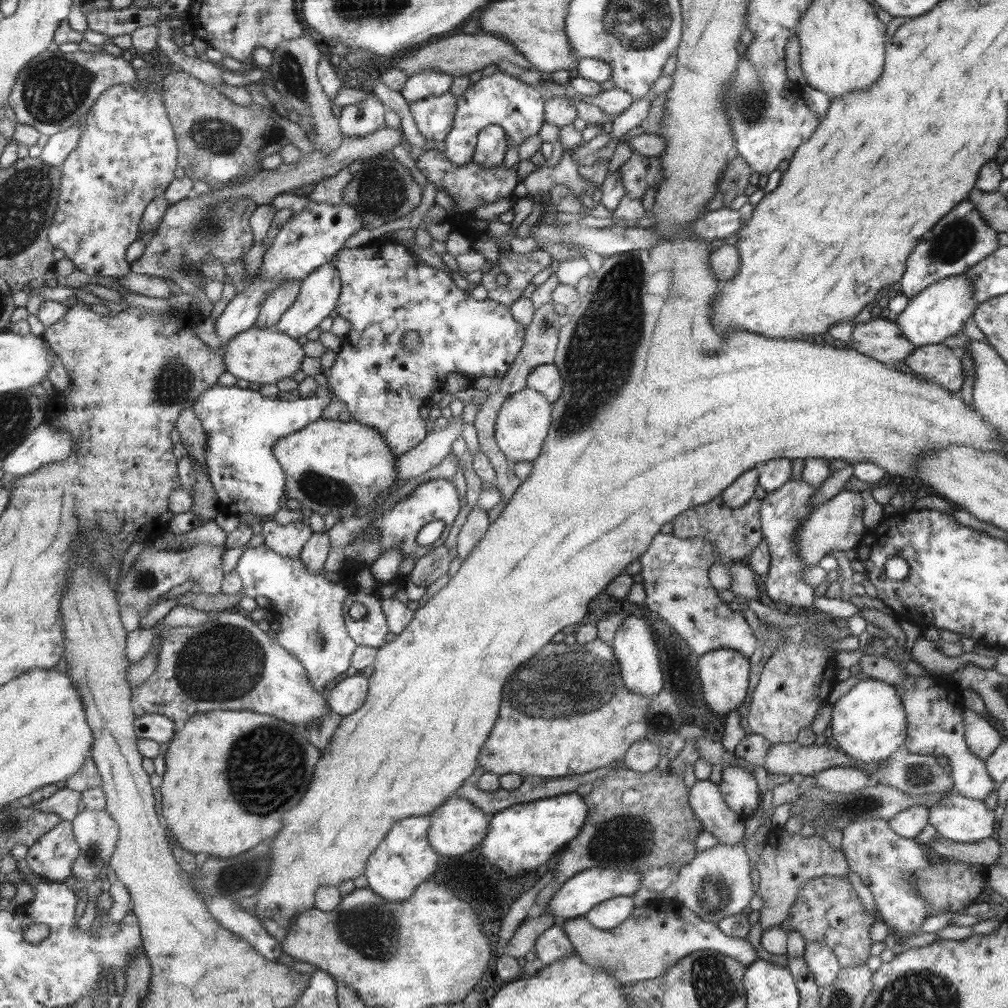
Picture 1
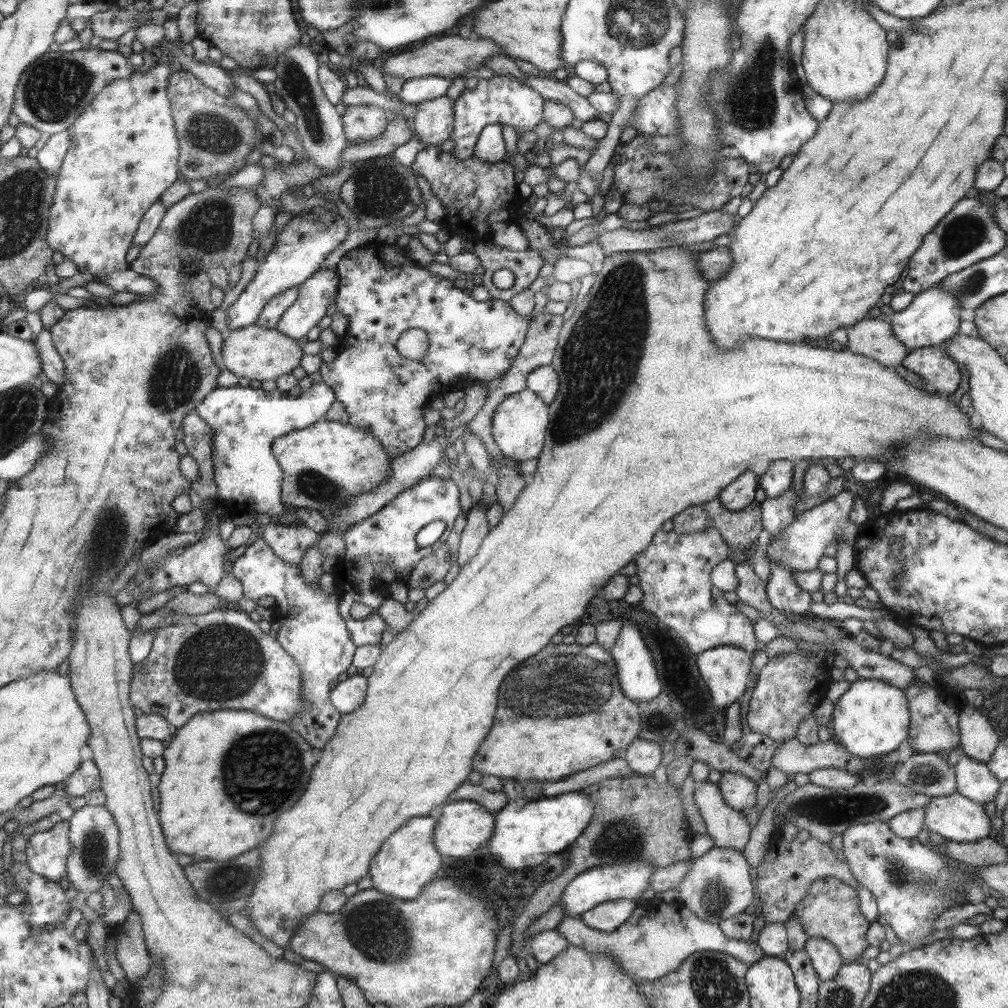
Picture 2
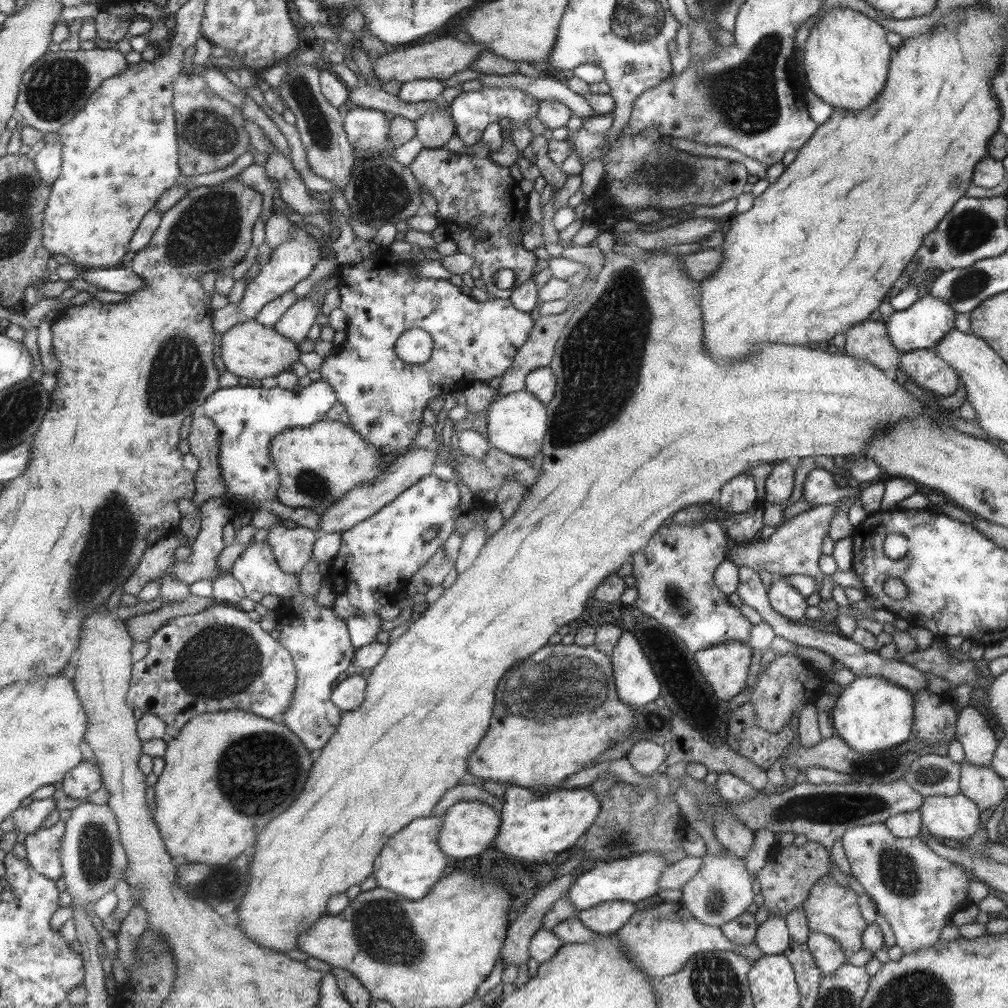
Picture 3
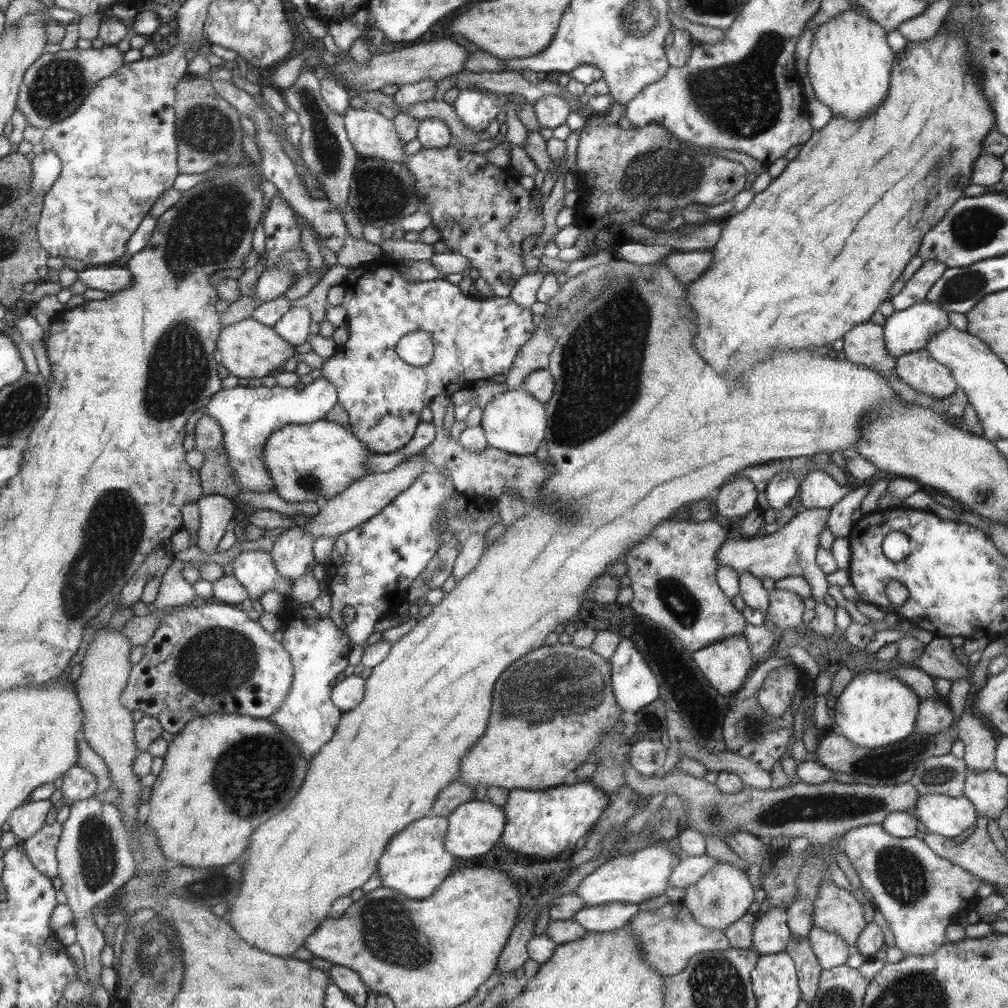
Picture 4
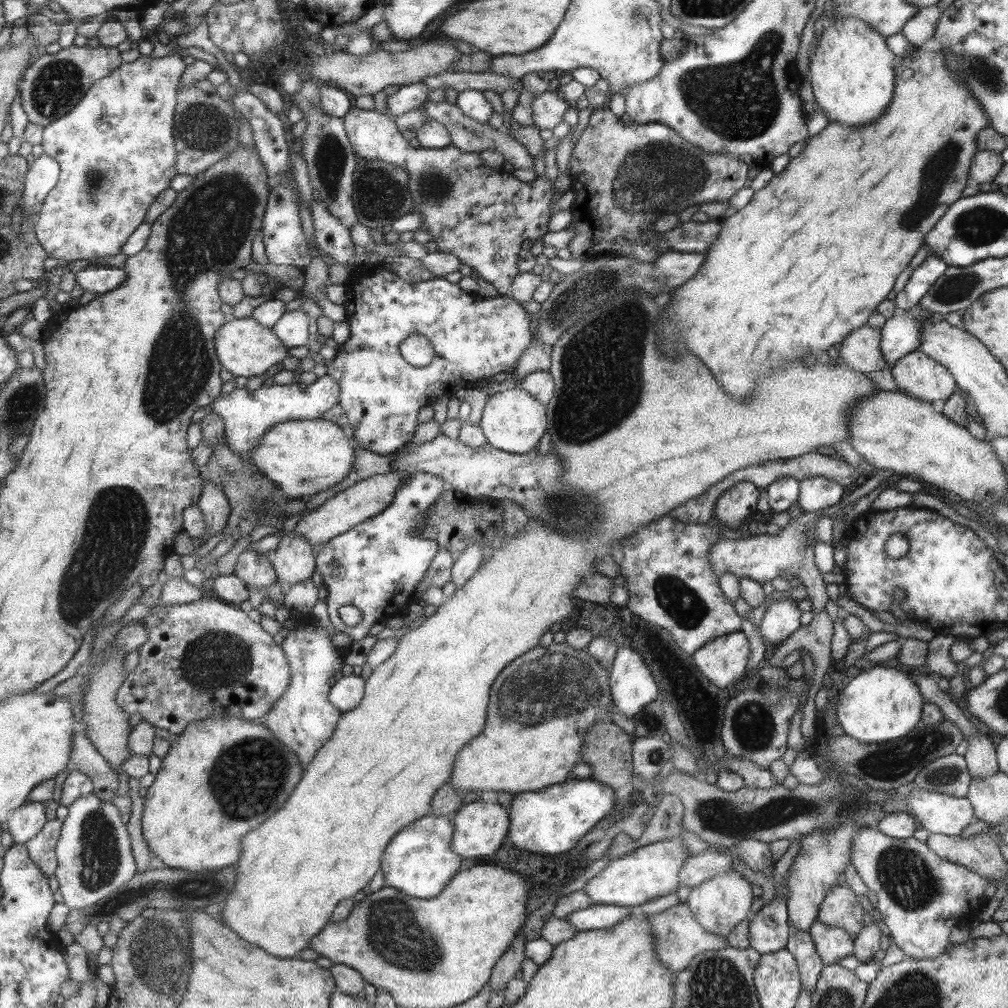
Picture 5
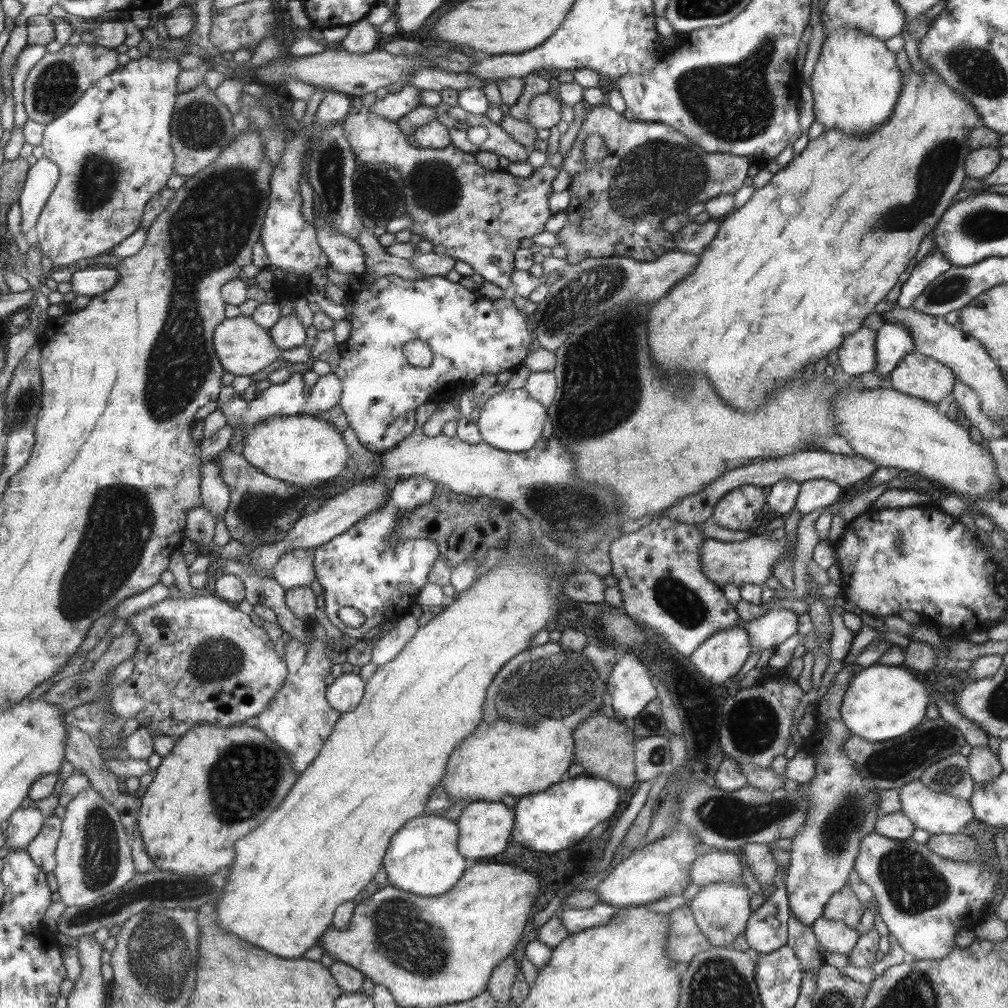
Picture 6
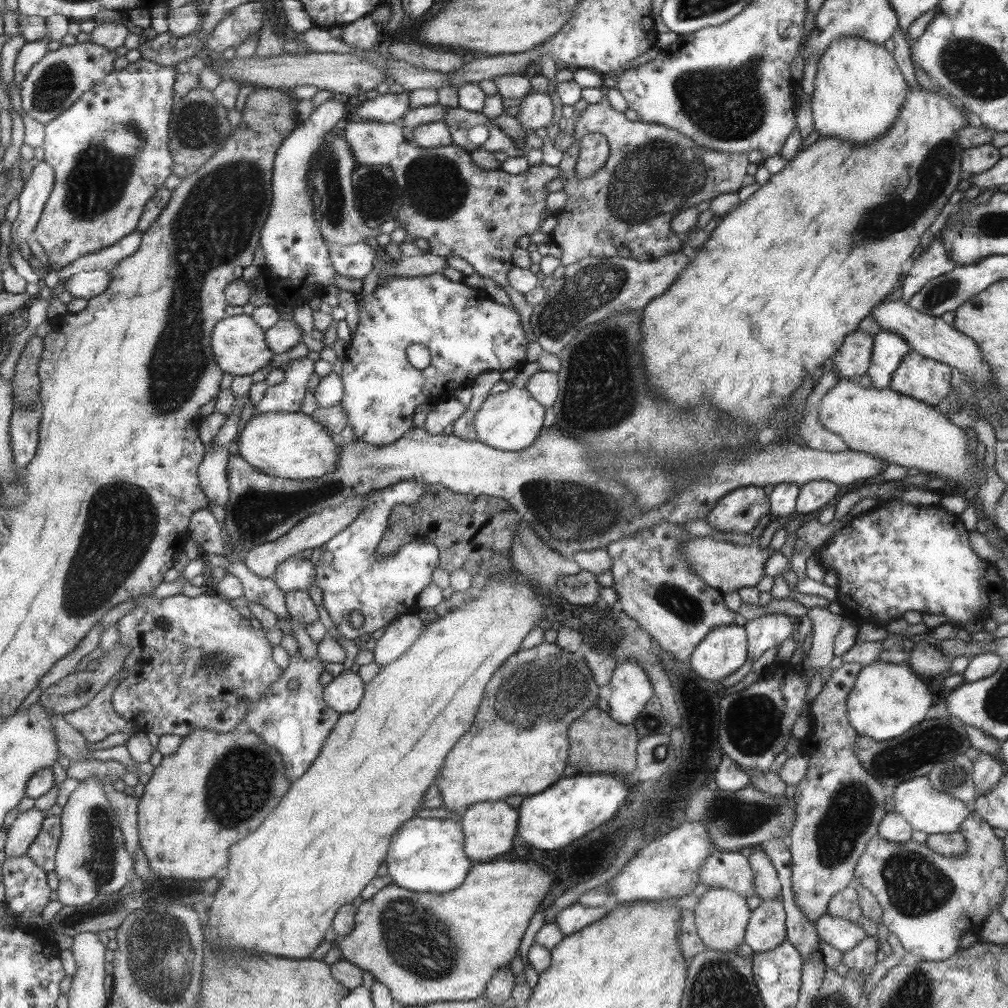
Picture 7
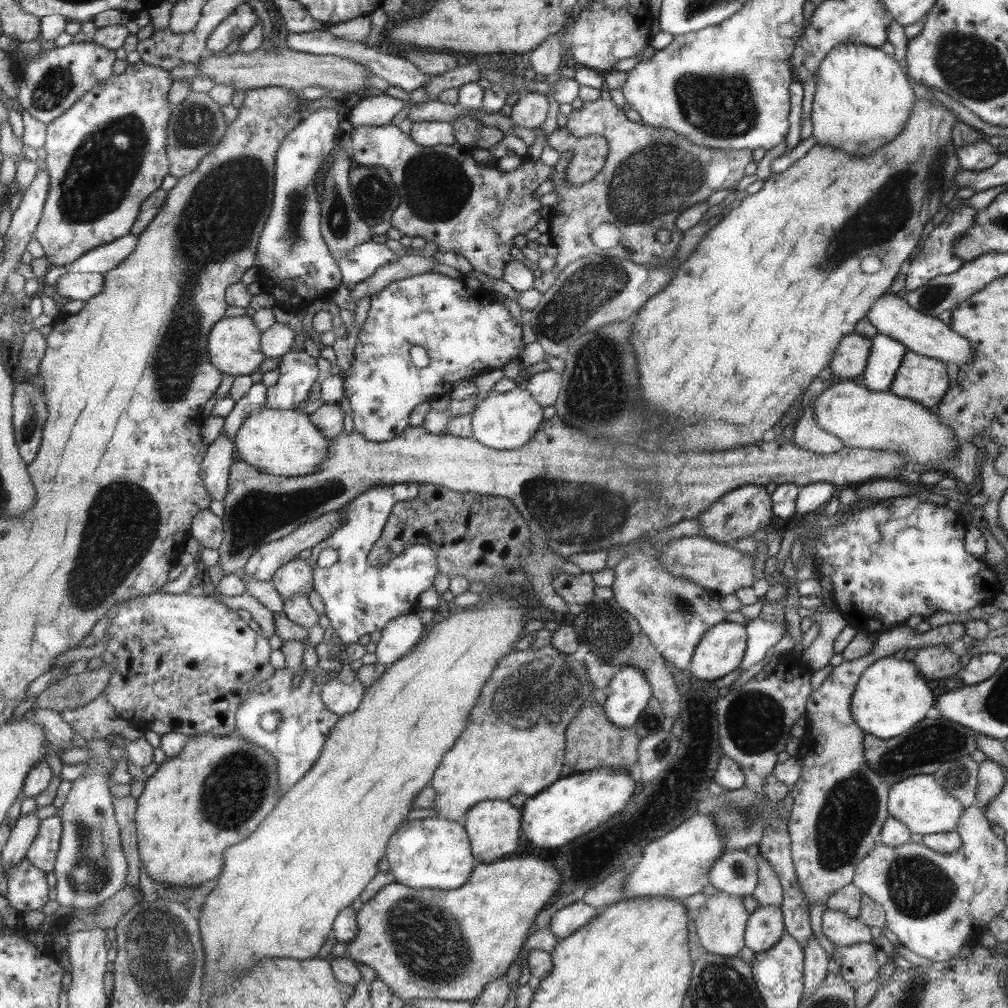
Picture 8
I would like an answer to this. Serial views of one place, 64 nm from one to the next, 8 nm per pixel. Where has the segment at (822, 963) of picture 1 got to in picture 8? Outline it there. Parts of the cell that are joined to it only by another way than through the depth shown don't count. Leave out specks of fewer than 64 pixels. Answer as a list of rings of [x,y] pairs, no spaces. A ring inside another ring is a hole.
[[[840,910],[824,911],[822,929],[830,942],[850,946],[859,942],[872,942],[870,927],[857,918],[848,918]]]

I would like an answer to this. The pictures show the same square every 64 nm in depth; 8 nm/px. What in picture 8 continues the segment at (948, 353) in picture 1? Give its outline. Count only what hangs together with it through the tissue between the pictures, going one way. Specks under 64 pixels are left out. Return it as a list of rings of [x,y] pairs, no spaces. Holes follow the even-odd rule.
[[[909,351],[893,382],[892,394],[932,410],[948,392],[948,372],[940,360]]]

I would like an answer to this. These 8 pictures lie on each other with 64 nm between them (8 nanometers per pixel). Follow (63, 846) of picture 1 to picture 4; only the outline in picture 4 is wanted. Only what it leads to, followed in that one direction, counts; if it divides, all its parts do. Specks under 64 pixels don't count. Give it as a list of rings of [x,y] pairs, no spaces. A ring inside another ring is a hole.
[[[62,810],[60,822],[47,824],[38,834],[24,842],[30,859],[34,861],[38,870],[52,878],[56,878],[60,874],[59,846],[65,824],[70,818],[71,810]]]

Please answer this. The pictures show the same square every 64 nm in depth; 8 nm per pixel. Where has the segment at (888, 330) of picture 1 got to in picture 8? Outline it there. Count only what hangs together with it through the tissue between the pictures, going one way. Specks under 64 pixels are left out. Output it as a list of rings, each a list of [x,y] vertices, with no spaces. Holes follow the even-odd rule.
[[[850,334],[841,342],[830,364],[836,381],[856,380],[865,373],[873,341],[859,334]]]

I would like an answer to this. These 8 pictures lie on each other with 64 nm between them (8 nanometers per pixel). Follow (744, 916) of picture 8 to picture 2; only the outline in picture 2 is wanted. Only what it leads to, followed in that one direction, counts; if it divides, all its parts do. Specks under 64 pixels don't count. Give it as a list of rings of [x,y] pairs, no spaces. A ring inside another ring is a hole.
[[[714,846],[702,857],[694,859],[692,864],[685,880],[677,886],[678,903],[689,908],[702,921],[719,924],[744,912],[752,904],[754,886],[742,852]]]

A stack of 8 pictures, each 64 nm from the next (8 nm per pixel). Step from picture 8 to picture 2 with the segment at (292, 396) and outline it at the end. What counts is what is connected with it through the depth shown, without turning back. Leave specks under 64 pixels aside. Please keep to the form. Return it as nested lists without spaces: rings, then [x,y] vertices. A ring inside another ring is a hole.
[[[324,382],[314,383],[298,397],[292,397],[280,389],[266,391],[262,387],[254,389],[236,385],[214,389],[195,411],[213,428],[215,481],[219,490],[217,498],[228,508],[244,504],[244,511],[252,510],[256,514],[282,516],[290,510],[296,514],[296,523],[324,534],[328,530],[327,520],[320,512],[291,509],[280,502],[282,469],[273,454],[273,443],[284,434],[324,420],[336,400],[333,388]]]

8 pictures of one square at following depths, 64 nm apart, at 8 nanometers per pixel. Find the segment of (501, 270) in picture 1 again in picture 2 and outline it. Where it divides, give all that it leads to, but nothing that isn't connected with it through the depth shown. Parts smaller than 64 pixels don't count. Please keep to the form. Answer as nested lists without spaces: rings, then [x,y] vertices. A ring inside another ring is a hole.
[[[421,147],[418,158],[411,164],[416,177],[426,178],[431,184],[432,194],[442,203],[444,216],[440,221],[453,236],[464,239],[465,250],[474,253],[484,267],[483,286],[486,287],[492,299],[511,302],[513,298],[528,289],[538,278],[538,272],[545,261],[540,251],[512,251],[494,243],[492,226],[488,216],[496,210],[516,210],[523,204],[523,198],[518,194],[519,173],[510,163],[502,160],[486,162],[474,156],[459,159],[450,152],[438,147]],[[508,268],[514,273],[515,284],[506,290],[498,289],[492,283],[496,270]]]

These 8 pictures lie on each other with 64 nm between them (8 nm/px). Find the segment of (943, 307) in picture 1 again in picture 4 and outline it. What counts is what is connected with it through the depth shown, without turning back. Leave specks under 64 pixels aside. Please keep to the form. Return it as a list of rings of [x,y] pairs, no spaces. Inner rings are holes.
[[[928,300],[907,310],[895,311],[888,317],[885,328],[886,350],[890,357],[899,359],[903,355],[920,349],[932,340],[932,334],[950,326],[948,313]]]

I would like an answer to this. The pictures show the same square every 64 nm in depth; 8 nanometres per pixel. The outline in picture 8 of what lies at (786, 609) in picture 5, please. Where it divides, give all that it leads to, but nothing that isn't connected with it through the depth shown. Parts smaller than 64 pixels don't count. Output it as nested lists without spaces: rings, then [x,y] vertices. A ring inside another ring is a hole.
[[[756,617],[746,623],[748,630],[748,648],[745,650],[744,660],[738,669],[748,670],[750,666],[762,662],[772,648],[784,635],[786,635],[785,622],[768,622]]]

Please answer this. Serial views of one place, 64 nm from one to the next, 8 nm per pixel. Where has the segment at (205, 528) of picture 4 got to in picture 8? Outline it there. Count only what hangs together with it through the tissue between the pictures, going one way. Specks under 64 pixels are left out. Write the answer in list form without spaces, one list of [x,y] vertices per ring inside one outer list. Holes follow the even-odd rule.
[[[218,436],[210,444],[209,454],[202,464],[202,476],[209,493],[215,501],[224,501],[228,490],[229,470],[234,456],[234,440],[226,436]]]

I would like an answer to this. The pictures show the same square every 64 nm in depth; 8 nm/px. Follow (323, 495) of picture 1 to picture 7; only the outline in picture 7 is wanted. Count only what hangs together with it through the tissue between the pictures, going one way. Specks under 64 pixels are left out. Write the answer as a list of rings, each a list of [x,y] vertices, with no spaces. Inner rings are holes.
[[[267,412],[253,415],[240,434],[240,457],[267,475],[308,480],[323,477],[335,469],[340,443],[314,416],[298,412]]]

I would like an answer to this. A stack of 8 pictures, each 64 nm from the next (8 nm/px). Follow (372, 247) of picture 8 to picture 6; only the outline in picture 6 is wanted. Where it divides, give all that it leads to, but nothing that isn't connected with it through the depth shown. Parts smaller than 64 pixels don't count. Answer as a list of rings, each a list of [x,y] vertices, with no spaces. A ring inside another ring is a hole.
[[[316,207],[318,240],[333,270],[340,274],[363,274],[366,270],[366,255],[358,241],[339,234]]]

